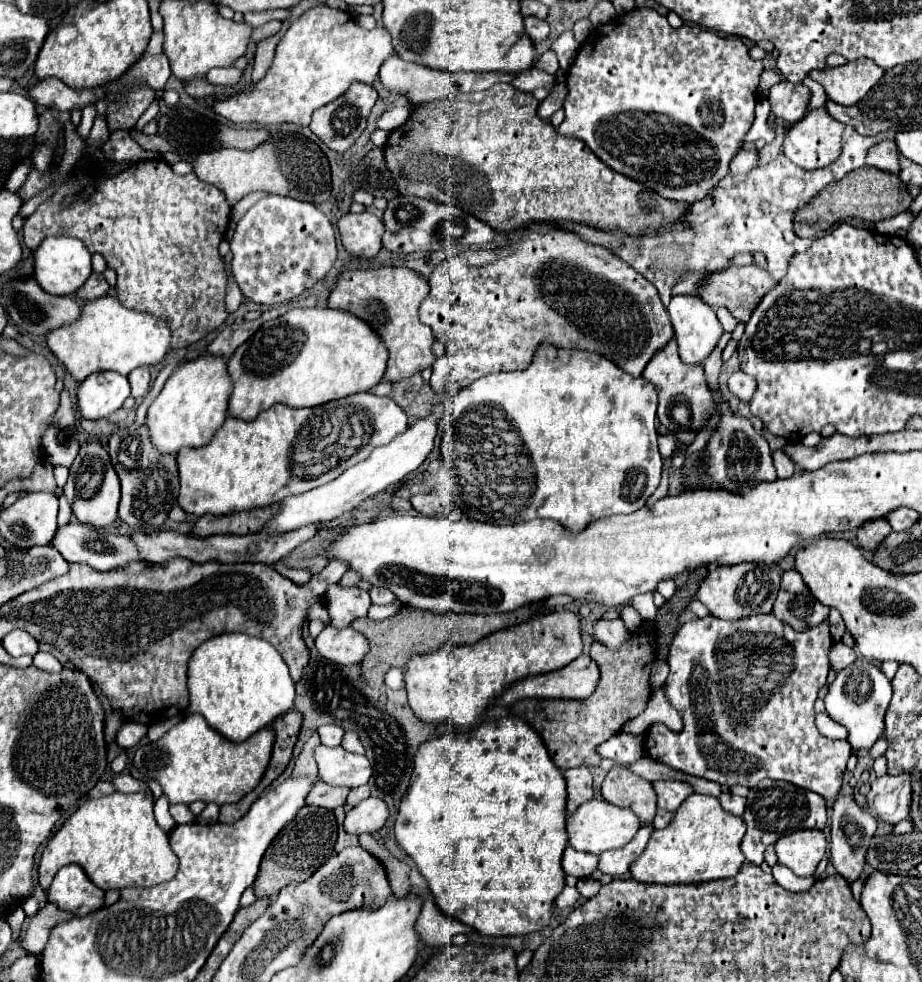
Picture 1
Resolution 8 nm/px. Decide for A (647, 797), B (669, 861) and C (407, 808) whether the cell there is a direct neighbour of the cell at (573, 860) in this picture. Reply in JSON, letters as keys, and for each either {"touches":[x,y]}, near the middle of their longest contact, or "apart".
{"A":"apart","B":"apart","C":{"touches":[561,863]}}

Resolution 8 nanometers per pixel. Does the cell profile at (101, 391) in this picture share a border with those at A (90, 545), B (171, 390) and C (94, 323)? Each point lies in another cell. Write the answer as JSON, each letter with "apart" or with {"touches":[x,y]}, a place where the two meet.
{"A":"apart","B":"apart","C":{"touches":[103,371]}}

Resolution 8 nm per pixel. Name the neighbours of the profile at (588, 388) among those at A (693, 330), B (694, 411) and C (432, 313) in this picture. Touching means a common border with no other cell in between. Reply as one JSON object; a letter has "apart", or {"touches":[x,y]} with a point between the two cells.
{"A":"apart","B":{"touches":[656,393]},"C":{"touches":[558,349]}}

